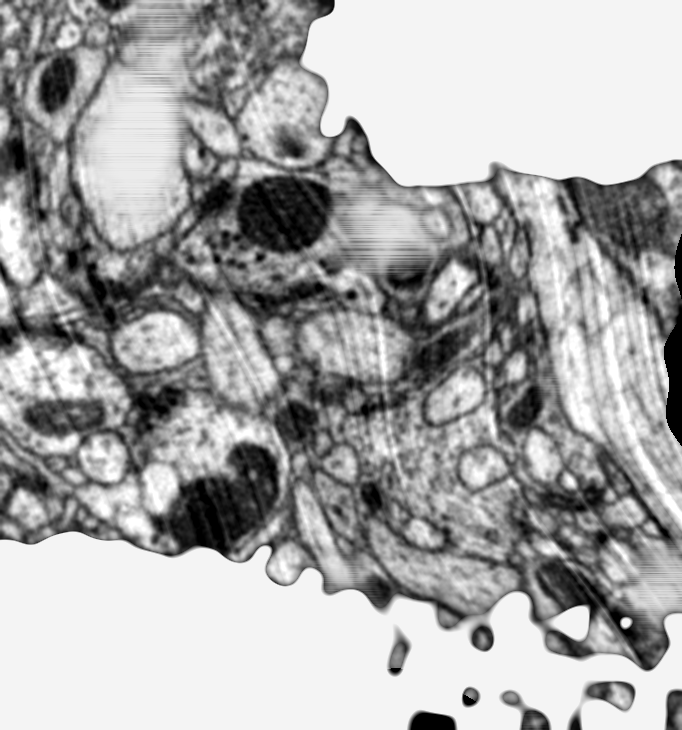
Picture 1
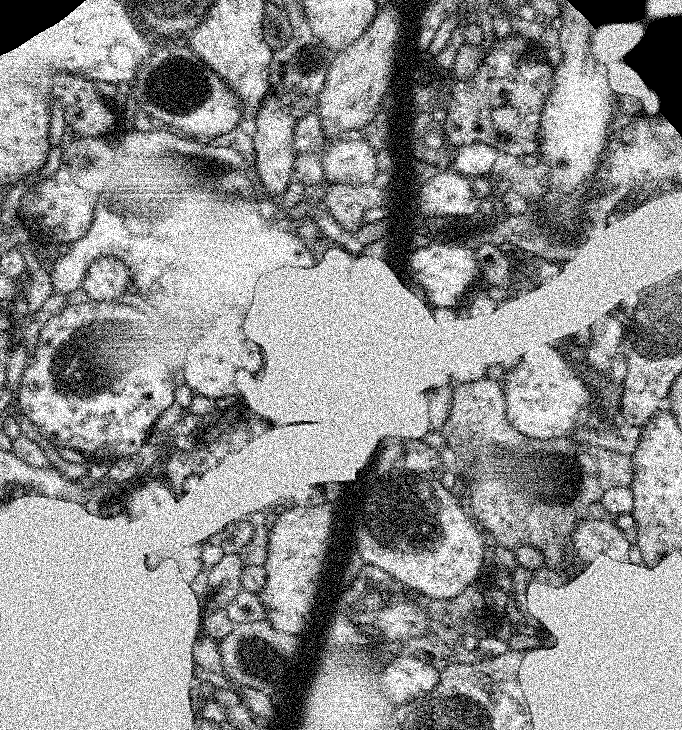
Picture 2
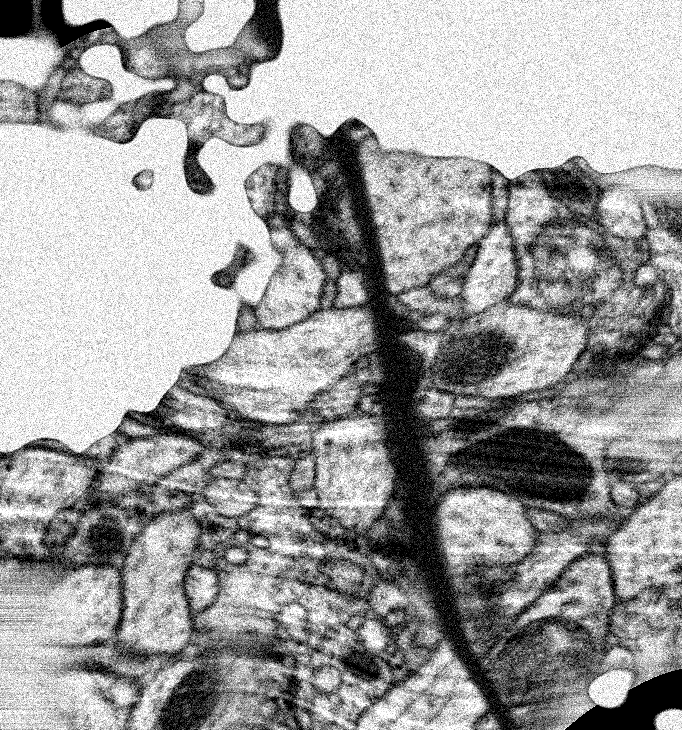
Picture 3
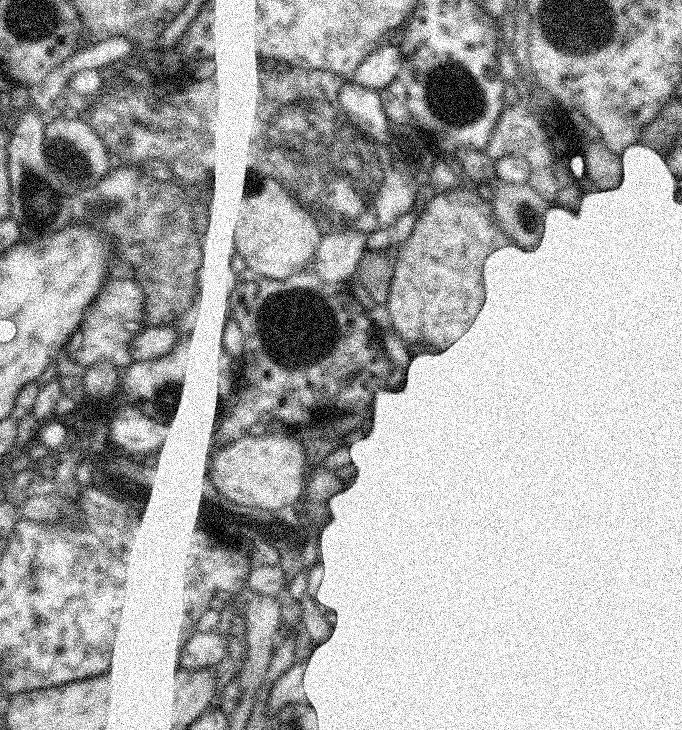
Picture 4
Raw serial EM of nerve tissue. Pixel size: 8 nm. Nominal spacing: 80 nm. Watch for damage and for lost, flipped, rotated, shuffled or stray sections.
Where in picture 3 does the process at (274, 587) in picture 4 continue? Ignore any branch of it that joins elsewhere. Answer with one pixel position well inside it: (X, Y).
(230, 497)

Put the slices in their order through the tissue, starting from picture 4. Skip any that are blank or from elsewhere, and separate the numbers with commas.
4, 1, 3, 2

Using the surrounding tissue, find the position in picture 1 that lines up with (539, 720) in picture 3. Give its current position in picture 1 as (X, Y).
(646, 189)

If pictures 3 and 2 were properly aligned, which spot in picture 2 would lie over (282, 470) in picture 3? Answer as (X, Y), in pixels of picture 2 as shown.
(355, 215)

